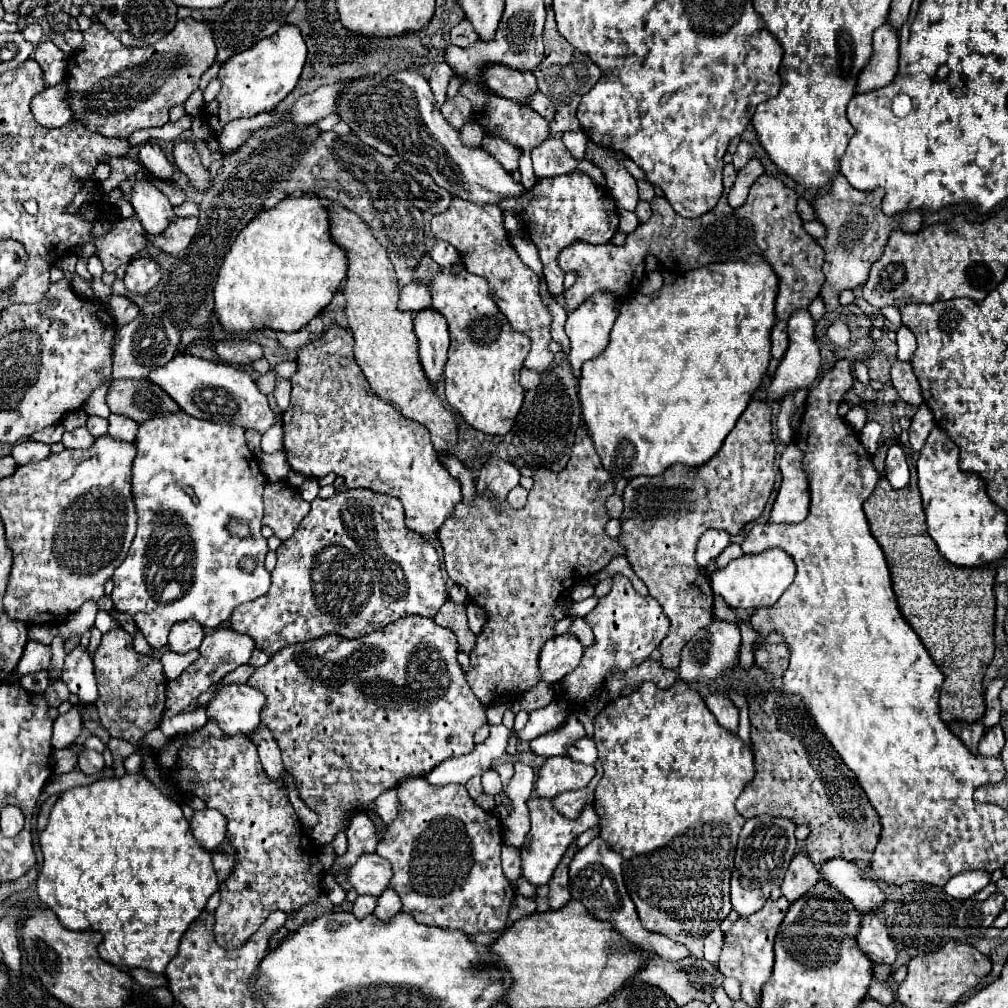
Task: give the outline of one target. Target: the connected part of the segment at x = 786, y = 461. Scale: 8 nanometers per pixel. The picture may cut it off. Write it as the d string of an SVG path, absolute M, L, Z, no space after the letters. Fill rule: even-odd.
M795 442L787 444L781 454L779 468L783 474L783 482L777 494L777 500L771 510L769 522L789 524L789 522L803 522L809 512L809 480L803 472L803 452Z

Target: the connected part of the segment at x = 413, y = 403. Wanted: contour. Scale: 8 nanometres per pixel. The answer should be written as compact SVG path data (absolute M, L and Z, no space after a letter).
M339 204L331 206L329 216L331 216L331 236L341 248L347 250L347 256L349 256L347 280L341 290L347 296L345 312L347 312L347 320L349 320L349 330L353 332L353 338L355 338L357 364L361 366L373 394L377 394L381 400L393 404L401 416L427 426L437 454L441 454L441 456L451 454L453 448L457 446L457 420L451 412L447 412L447 408L435 394L435 386L425 378L425 372L421 370L419 354L417 354L417 336L413 332L413 312L399 310L399 282L397 282L393 264L389 262L385 248L373 238L369 226L365 226L365 222L357 214L349 212L347 208L343 208Z

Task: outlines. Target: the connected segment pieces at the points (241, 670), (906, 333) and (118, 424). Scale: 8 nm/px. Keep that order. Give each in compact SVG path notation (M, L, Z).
M243 664L243 666L239 666L239 668L235 668L233 672L229 672L221 682L225 682L225 684L247 684L247 678L253 674L253 666L249 666L249 664Z
M901 326L901 328L897 330L897 346L899 346L899 350L897 350L897 358L909 362L911 356L913 356L913 352L915 352L915 348L917 348L915 336L911 334L909 328Z
M109 414L107 420L109 420L109 434L113 434L113 438L121 438L129 442L135 440L135 434L139 428L137 422L133 422L131 418L119 416L119 414Z

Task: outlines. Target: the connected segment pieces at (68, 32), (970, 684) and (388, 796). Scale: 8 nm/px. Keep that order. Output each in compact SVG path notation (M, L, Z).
M67 24L67 28L65 28L63 36L65 36L67 44L69 44L73 50L81 50L81 40L83 40L83 34L81 34L79 30L73 30L73 28Z
M911 470L909 486L901 490L893 490L893 486L881 476L875 490L865 500L863 510L875 540L885 552L899 610L945 676L939 704L941 712L951 716L941 716L943 722L949 724L955 720L981 720L985 714L981 682L987 664L995 654L995 568L989 564L977 568L961 568L941 556L937 544L927 532L915 470Z
M387 790L385 794L381 794L375 802L375 812L381 816L381 820L387 824L387 822L393 822L393 818L397 818L397 812L399 812L399 798L397 798L397 792L395 790Z

